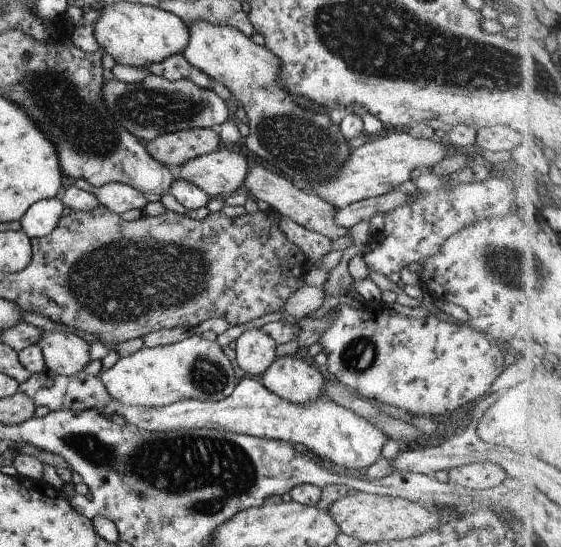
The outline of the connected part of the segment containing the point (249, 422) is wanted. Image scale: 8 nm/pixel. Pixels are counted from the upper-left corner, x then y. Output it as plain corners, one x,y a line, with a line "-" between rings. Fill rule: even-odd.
241,378
236,381
233,392
220,401
196,401
191,399
180,400
166,407
138,407
137,405
122,405
112,400
105,407
95,408
98,413
110,417
114,412
121,415
127,423
147,429
148,431
169,432
179,429
217,429
240,435
251,435
272,441
283,441
291,444
303,444
315,458
323,458
333,462
335,466
350,468
350,471
359,474
370,464
380,458
381,446
389,439
379,428
369,423
365,418
353,413
349,408
339,406
326,396
295,404
278,398
261,384
259,378

